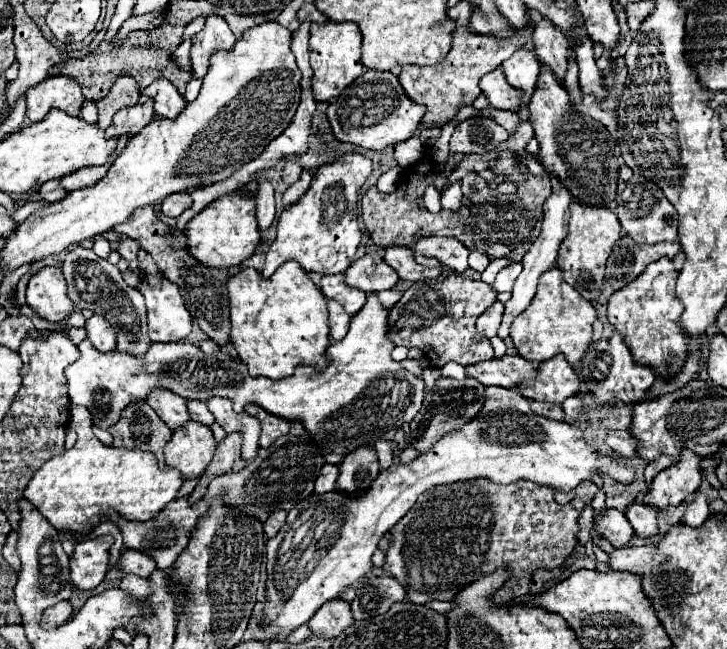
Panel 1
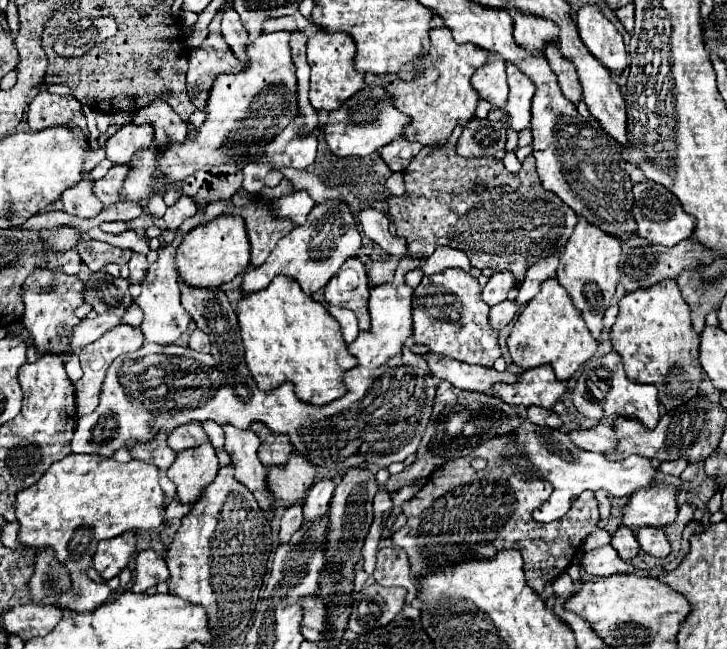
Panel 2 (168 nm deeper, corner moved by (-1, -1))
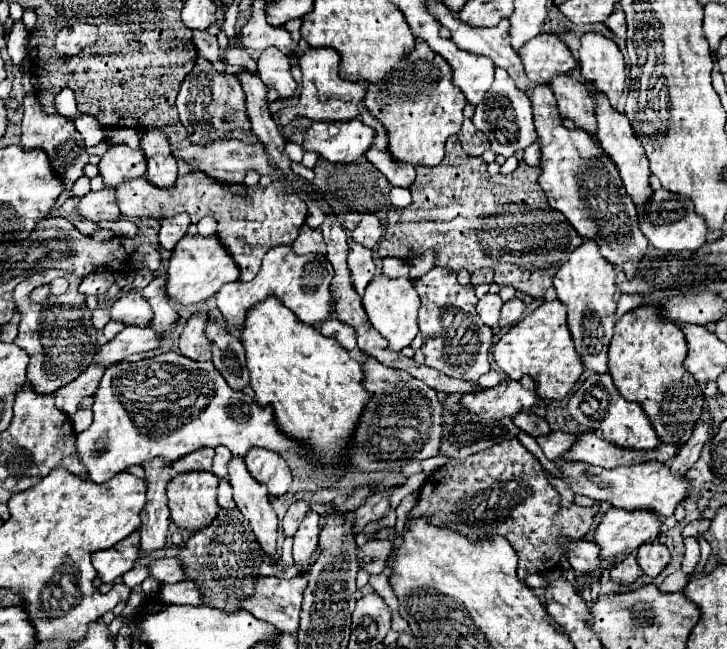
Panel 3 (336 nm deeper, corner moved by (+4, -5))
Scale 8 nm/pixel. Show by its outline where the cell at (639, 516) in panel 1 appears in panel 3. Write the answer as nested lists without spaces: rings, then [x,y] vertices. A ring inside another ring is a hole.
[[[658,540],[652,542],[652,544],[646,544],[646,546],[640,546],[638,548],[638,554],[636,554],[636,560],[642,568],[642,572],[650,578],[656,578],[670,562],[670,552],[664,544],[660,544]]]

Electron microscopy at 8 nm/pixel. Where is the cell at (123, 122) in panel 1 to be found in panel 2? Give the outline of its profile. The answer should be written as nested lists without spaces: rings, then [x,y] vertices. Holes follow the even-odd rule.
[[[125,124],[107,140],[107,158],[113,164],[127,164],[137,150],[151,146],[151,142],[153,142],[151,124],[143,126]]]

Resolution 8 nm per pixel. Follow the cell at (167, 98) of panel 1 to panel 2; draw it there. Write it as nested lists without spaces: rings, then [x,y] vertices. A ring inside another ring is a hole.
[[[153,100],[149,106],[137,110],[133,114],[133,124],[149,122],[155,128],[155,146],[163,148],[167,144],[167,138],[173,142],[183,142],[189,124],[179,118],[179,114],[165,102],[165,100]]]

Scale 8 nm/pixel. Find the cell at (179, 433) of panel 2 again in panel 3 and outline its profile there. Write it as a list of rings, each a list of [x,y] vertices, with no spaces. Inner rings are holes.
[[[206,448],[206,450],[198,450],[194,454],[188,454],[186,458],[180,458],[178,462],[174,462],[174,472],[176,474],[184,474],[184,472],[212,472],[212,460],[214,460],[214,450]]]

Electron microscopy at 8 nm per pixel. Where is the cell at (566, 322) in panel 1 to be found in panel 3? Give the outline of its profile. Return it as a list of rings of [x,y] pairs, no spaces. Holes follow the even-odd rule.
[[[558,300],[544,302],[538,310],[528,314],[528,318],[512,326],[494,346],[494,360],[510,380],[530,376],[542,400],[562,400],[584,372],[566,326],[566,308],[562,308]]]

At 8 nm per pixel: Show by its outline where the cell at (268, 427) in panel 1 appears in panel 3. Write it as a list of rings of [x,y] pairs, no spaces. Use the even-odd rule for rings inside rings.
[[[254,448],[250,450],[250,454],[246,454],[244,462],[252,478],[268,486],[268,496],[278,498],[288,492],[292,476],[278,452],[270,452],[266,448]]]

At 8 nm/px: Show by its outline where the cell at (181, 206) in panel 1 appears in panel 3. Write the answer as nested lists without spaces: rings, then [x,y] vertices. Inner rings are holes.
[[[178,214],[178,216],[172,216],[172,218],[164,218],[160,224],[162,224],[160,232],[158,232],[160,246],[164,250],[174,250],[178,240],[182,240],[186,236],[186,230],[190,226],[190,216]]]

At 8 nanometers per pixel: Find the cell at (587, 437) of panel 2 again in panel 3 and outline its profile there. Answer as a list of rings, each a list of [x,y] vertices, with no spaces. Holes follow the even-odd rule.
[[[550,432],[546,436],[538,436],[536,442],[540,444],[540,448],[550,460],[558,460],[558,456],[562,456],[574,444],[574,438],[578,436],[566,432]]]

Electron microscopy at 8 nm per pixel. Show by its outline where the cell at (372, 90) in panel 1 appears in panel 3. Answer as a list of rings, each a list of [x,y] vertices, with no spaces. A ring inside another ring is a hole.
[[[360,118],[350,120],[350,122],[310,122],[306,128],[306,136],[302,142],[302,148],[308,152],[316,152],[328,162],[334,164],[348,164],[358,160],[372,144],[374,140],[374,130],[366,126]]]

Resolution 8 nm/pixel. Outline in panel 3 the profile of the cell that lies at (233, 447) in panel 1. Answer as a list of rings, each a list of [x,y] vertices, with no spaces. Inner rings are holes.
[[[220,510],[210,526],[192,534],[186,546],[178,548],[178,558],[186,566],[188,580],[200,588],[204,604],[222,610],[236,610],[238,598],[254,592],[254,578],[258,578],[258,566],[264,562],[264,554],[258,550],[258,542],[254,542],[254,534],[250,534],[250,526],[238,510]]]

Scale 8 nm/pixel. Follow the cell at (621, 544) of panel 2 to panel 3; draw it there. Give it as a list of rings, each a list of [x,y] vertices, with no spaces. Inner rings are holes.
[[[634,556],[624,558],[624,562],[620,562],[618,566],[614,566],[614,568],[610,570],[612,580],[614,580],[616,584],[624,584],[624,586],[636,582],[636,578],[638,578],[640,574],[642,574],[642,570],[640,570],[640,566],[638,566],[638,562],[636,562]]]

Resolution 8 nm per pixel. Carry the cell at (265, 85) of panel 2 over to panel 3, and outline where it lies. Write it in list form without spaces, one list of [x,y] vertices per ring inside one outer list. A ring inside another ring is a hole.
[[[264,50],[258,60],[258,72],[266,86],[276,86],[282,98],[288,98],[296,90],[296,82],[290,74],[290,58],[284,56],[280,50]]]

